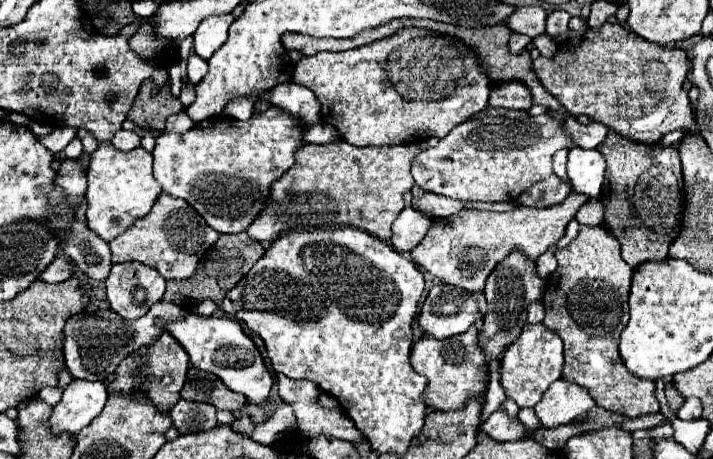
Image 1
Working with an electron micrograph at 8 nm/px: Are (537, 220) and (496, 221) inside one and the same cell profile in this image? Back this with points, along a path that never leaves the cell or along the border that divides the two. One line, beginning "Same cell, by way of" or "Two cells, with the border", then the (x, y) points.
Same cell, by way of (506, 228)

